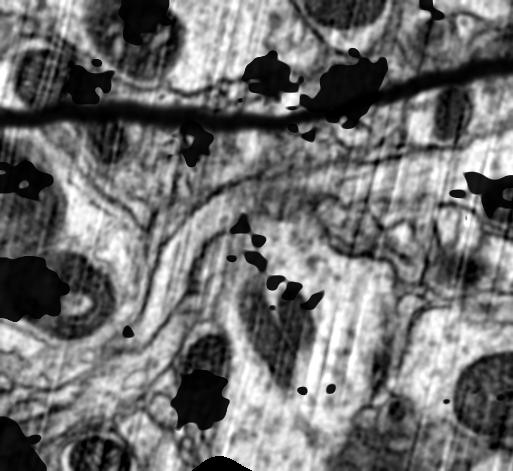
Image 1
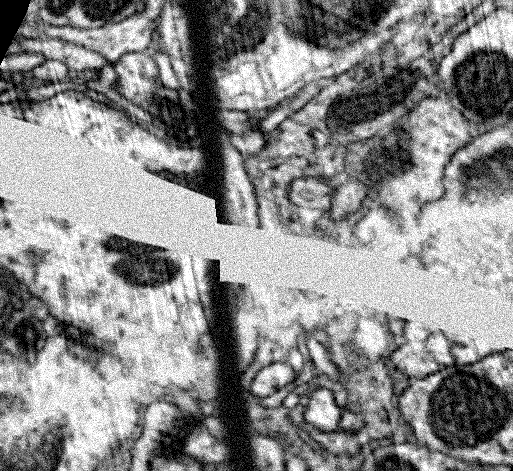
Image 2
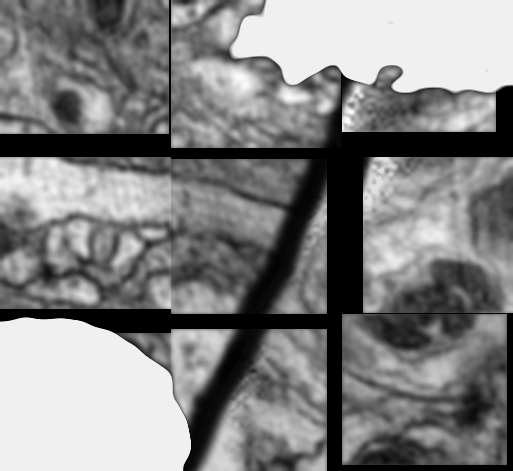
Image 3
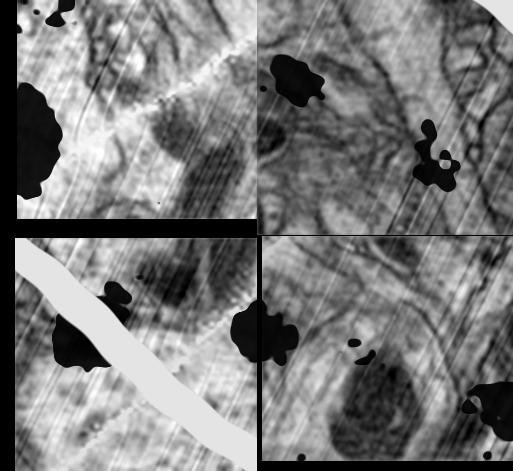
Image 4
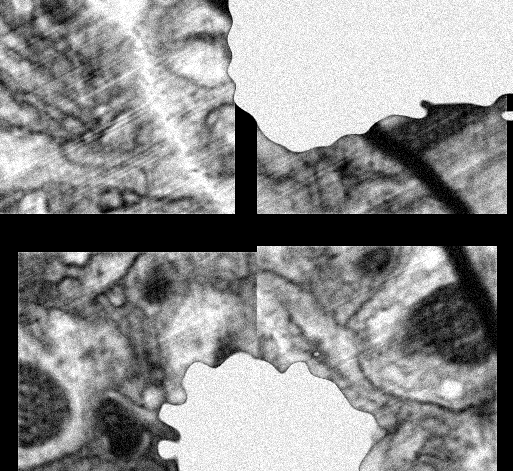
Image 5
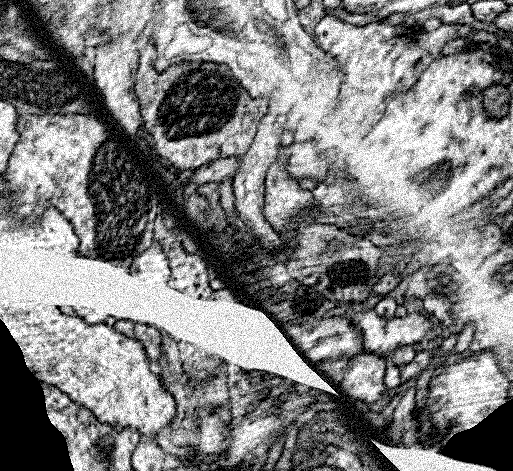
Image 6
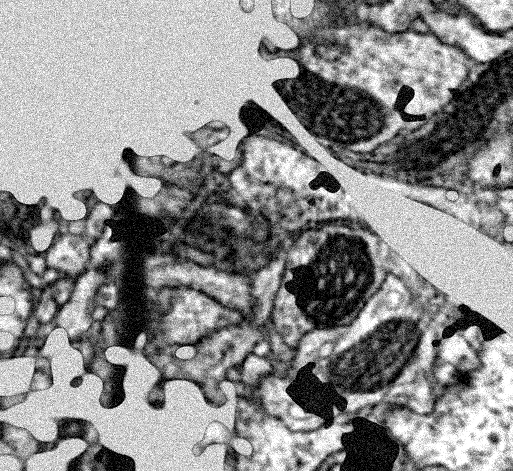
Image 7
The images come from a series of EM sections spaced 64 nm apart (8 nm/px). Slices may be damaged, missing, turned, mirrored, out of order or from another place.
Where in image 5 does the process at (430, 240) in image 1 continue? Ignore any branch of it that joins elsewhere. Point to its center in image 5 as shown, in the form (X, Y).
(61, 199)

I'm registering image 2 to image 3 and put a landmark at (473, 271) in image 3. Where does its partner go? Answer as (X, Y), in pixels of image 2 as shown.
(268, 2)

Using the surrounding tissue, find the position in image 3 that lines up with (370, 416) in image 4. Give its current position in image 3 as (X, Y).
(451, 306)

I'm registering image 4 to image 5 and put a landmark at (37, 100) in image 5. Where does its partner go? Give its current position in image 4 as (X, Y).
(353, 88)

